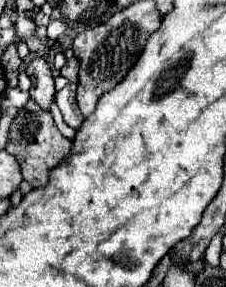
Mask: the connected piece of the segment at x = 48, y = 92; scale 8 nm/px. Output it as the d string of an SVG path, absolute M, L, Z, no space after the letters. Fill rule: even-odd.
M36 58L26 66L28 76L32 78L32 88L30 88L30 96L32 100L42 108L50 112L50 106L56 98L56 90L54 90L54 78L52 78L52 68L44 58Z

